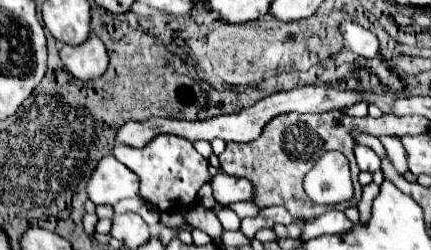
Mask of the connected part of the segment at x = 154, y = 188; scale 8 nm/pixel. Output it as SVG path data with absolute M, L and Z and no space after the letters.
M158 135L142 149L116 145L112 155L140 177L140 197L160 211L168 211L174 205L180 205L182 211L188 209L196 201L198 189L212 179L208 173L208 161L192 147L190 141L176 135Z

